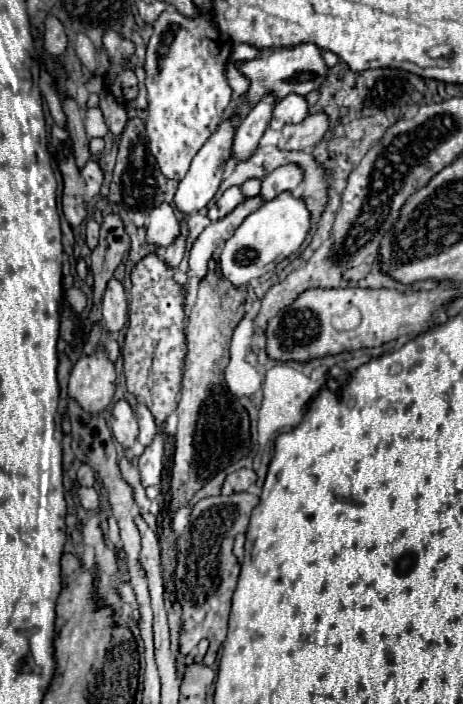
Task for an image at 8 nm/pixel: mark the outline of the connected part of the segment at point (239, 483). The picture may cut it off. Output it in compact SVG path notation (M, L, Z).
M241 468L233 474L229 474L225 478L225 484L223 484L223 494L235 494L235 492L245 492L253 482L257 480L257 474L255 470L249 470L249 468Z

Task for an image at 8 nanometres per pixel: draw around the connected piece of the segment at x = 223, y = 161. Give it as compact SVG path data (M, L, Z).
M233 112L227 120L223 120L217 130L209 136L209 140L201 146L201 150L195 154L193 162L191 162L191 168L187 172L187 176L179 182L179 188L175 192L175 198L173 198L173 206L181 212L181 214L191 214L191 212L197 212L201 208L205 208L209 204L209 200L215 196L221 180L223 180L223 172L225 172L225 166L227 166L227 160L231 158L231 146L233 146L233 138L235 138L235 132L237 132L237 126L239 126L239 118L237 114Z

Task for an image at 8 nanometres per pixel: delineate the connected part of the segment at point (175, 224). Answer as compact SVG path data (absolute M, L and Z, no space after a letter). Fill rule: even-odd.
M163 202L153 210L147 224L147 242L159 248L167 248L179 234L179 218L169 202Z

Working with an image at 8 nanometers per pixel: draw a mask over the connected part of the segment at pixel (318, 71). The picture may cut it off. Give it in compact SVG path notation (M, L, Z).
M297 44L291 48L281 48L281 50L271 50L263 54L261 58L249 60L243 64L241 72L251 80L251 88L247 90L245 98L253 104L257 104L265 94L277 94L277 100L285 98L287 94L309 94L311 90L319 90L321 84L325 82L329 68L321 56L321 50L315 44Z

